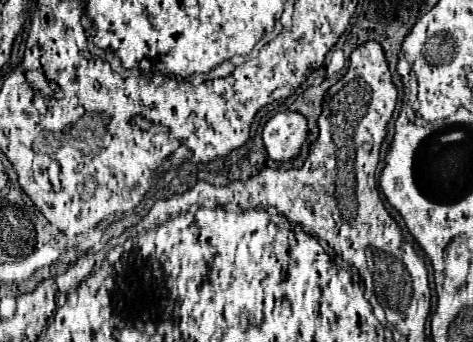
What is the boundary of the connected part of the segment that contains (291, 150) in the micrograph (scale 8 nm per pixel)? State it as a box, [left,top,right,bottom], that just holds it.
[262,111,306,161]

